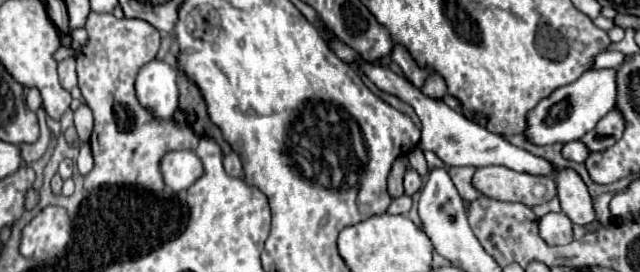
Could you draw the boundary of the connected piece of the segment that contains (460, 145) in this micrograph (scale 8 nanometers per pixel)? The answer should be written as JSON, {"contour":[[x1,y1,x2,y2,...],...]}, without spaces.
{"contour":[[362,63,360,69,366,73,366,77,380,89,386,91,390,95,396,95,398,99,402,99,404,103,408,103,410,107,414,107,416,115,420,117,421,137,418,147,422,151,432,151,436,153,446,165,454,165,454,167,486,167,486,165,504,165,512,171,518,173,530,173,530,175,542,175,542,177,552,177,556,175,556,169,550,161,546,161,544,157,532,155,530,151,512,145,510,141,506,141,502,135,494,135,490,131,486,131,486,127,482,127,480,123,468,119,466,115,462,115,456,109,450,109,446,103,436,101,426,97,418,87,414,87,408,79,404,79,402,75,394,73,388,67,380,67,380,65,370,65,370,63]]}

